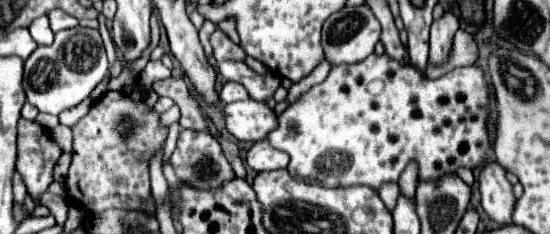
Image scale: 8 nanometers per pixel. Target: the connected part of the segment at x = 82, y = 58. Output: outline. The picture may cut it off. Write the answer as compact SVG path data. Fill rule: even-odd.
M74 27L74 29L58 31L52 45L48 45L48 47L38 47L38 49L26 59L26 63L24 63L22 87L24 87L24 93L26 93L28 103L34 105L38 111L50 113L50 115L60 115L62 111L66 111L66 109L76 107L78 103L82 103L82 101L94 91L94 87L104 79L106 73L108 73L108 59L106 59L106 51L104 51L102 37L100 37L98 29Z

